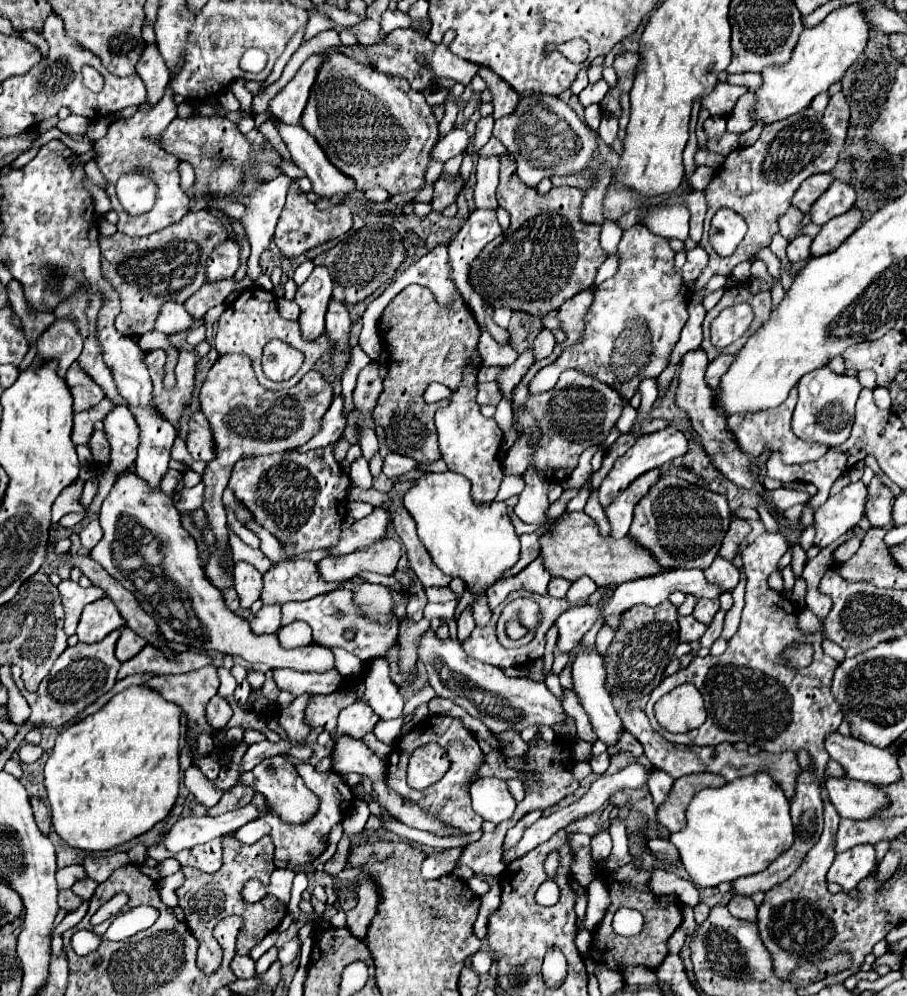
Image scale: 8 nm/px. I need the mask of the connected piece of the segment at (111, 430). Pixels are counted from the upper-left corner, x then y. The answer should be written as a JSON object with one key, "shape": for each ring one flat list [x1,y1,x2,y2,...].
{"shape":[[115,407,105,419,105,433,109,439,111,449,110,461,105,470,99,469,97,480,99,489,89,507,89,515,100,511,105,497,114,485,115,479,121,469,127,469,135,457,137,457,137,447,139,447,139,435,141,429,133,417,133,413,127,407]]}

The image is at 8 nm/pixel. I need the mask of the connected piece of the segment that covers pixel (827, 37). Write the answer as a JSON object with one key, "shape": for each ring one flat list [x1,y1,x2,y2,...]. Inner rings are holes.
{"shape":[[863,3,843,5,831,11,819,25,803,29,793,57,783,67,765,69,763,85,757,89,755,119,757,123,773,123,809,107,811,99,825,93,833,83,843,79,843,73,857,61,869,39,869,23,865,21]]}

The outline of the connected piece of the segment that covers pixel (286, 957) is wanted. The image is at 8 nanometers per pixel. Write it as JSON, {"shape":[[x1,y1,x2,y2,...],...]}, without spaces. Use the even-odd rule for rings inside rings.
{"shape":[[293,937,293,939,291,939,289,943,285,943,285,947,279,951,279,961,281,961,283,965,289,965,291,961,297,959,299,951,301,951,301,941,299,941,299,937]]}

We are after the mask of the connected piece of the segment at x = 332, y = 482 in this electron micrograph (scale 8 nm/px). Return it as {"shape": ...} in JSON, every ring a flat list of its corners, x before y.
{"shape":[[335,443,325,449,313,449,303,453,297,449,289,449,285,453,241,457,241,461,235,463,229,479,229,489,235,493,235,497,255,515,257,523,261,523,269,533,273,533,283,545,289,547,289,553,327,549,337,545,343,533,341,523,345,519,345,501,349,487,351,487,349,475,335,461]]}

